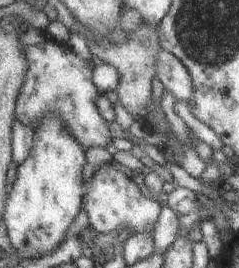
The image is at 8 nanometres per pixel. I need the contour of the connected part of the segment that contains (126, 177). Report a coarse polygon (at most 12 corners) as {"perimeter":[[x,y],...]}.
{"perimeter":[[116,162],[84,181],[99,233],[153,234],[160,205]]}

